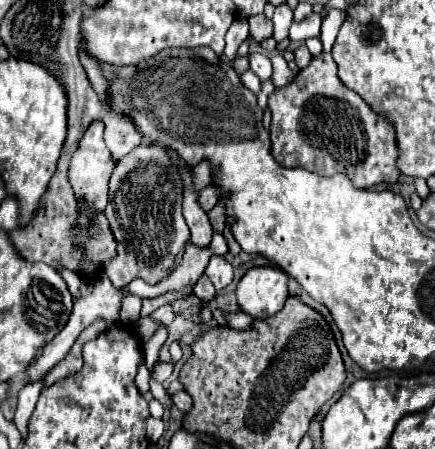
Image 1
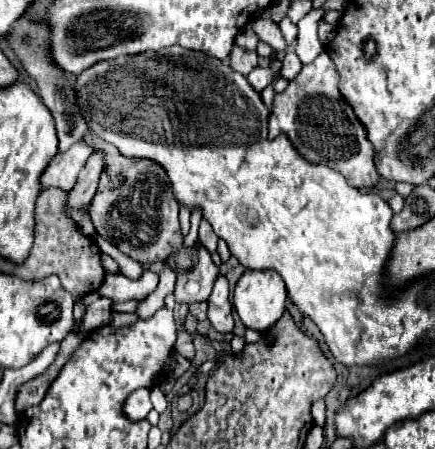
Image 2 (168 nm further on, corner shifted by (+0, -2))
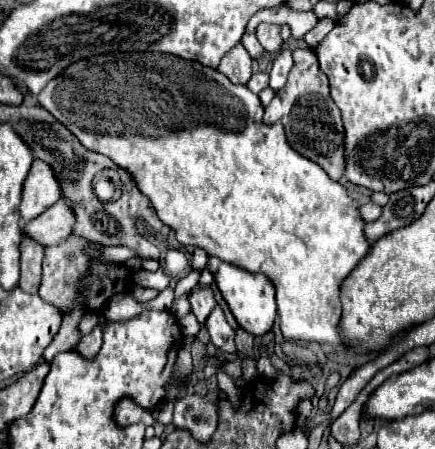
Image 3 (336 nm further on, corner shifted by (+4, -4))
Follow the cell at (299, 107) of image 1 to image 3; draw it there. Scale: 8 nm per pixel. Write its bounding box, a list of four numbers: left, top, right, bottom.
[263,49,345,181]

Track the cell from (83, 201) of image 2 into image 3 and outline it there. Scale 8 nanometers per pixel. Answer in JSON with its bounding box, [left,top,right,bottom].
[23,197,75,247]

